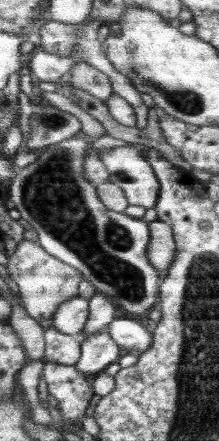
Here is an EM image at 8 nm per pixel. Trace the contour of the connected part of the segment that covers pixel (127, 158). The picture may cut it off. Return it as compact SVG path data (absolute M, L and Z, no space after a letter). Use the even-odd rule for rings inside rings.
M125 146L99 150L99 158L109 171L109 182L120 186L129 205L144 206L146 209L156 205L159 182L141 152Z

